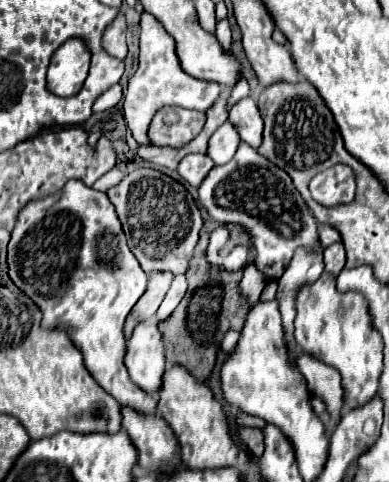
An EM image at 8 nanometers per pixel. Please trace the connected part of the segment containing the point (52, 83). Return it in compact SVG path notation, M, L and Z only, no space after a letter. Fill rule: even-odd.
M82 39L66 40L52 56L48 86L58 96L74 96L88 76L91 53Z

